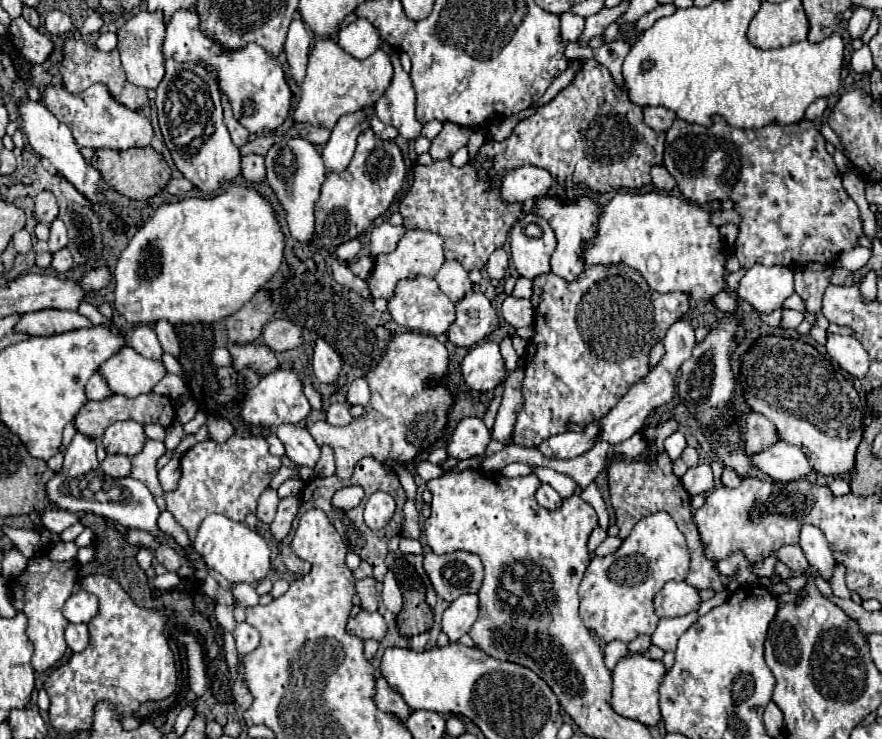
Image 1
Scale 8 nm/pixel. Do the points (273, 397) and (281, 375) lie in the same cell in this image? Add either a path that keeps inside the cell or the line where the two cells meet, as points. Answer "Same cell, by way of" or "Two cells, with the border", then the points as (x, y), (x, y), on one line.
Same cell, by way of (275, 386)

